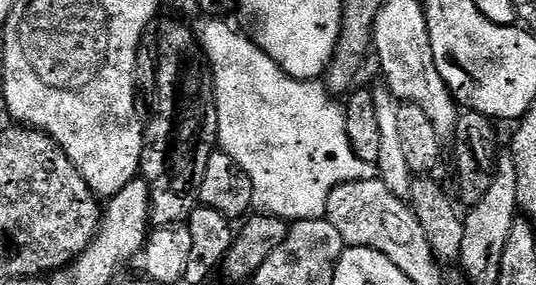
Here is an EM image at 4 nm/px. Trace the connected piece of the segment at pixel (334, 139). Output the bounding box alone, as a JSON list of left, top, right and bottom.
[195,16,378,223]

